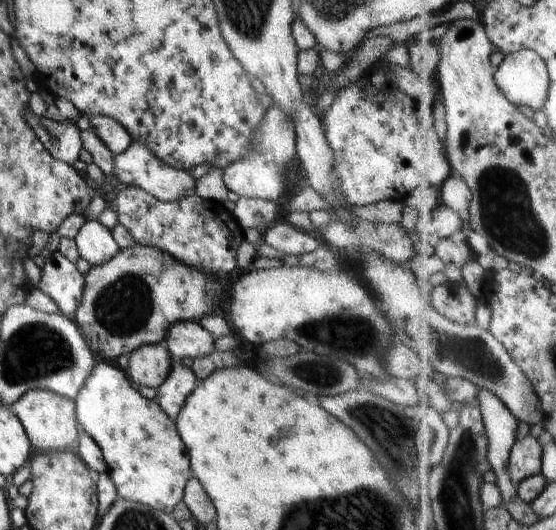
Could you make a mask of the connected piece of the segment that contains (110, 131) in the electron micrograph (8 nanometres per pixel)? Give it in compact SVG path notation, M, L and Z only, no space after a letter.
M91 116L89 120L95 135L105 143L105 147L114 156L129 149L133 139L121 123L117 123L117 121L107 116Z

